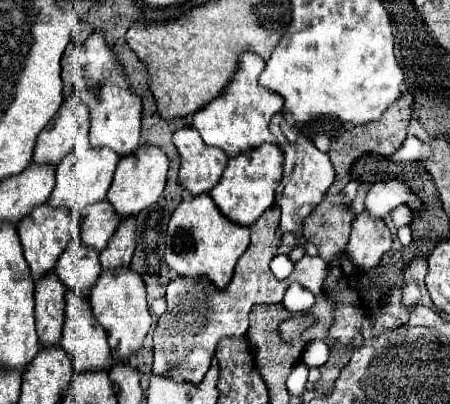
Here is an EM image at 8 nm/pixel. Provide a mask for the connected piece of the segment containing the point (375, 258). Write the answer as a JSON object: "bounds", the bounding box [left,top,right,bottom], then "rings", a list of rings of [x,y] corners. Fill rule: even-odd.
{"bounds":[345,211,393,271],"rings":[[[367,211],[359,213],[353,223],[355,225],[345,251],[361,271],[369,271],[377,267],[383,253],[391,249],[393,237],[381,219],[373,219]]]}

